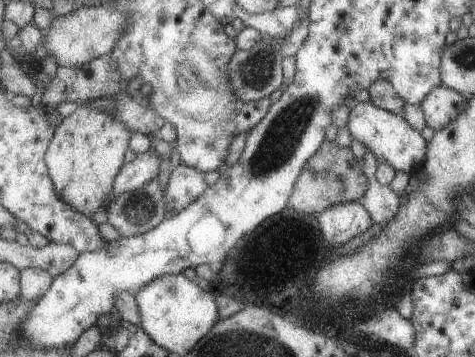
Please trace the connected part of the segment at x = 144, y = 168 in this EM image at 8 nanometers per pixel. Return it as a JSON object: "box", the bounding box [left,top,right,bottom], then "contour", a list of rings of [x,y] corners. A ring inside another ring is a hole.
{"box":[109,151,159,200],"contour":[[[155,151],[137,154],[133,161],[120,167],[117,177],[114,177],[109,200],[117,197],[119,193],[133,190],[153,181],[159,172],[159,164],[159,155]]]}

